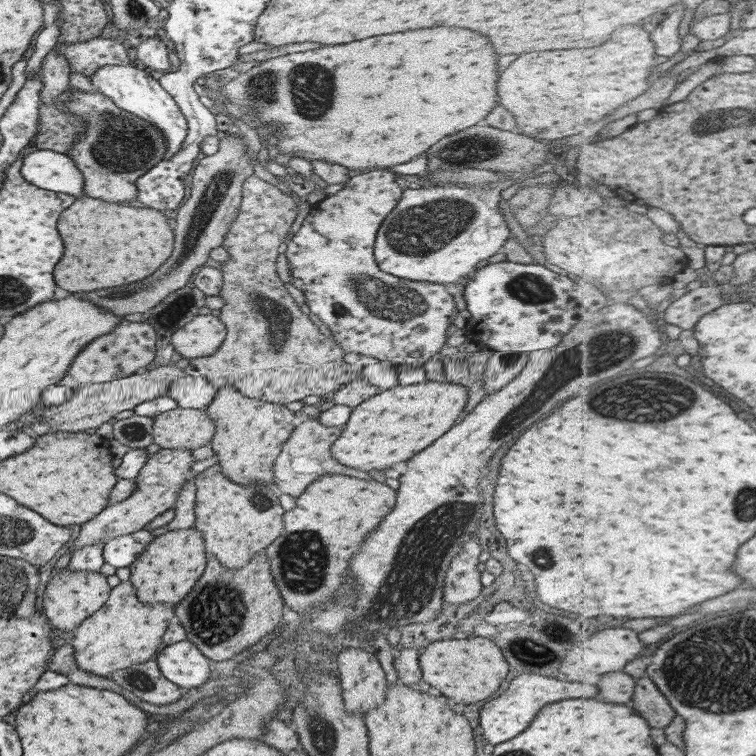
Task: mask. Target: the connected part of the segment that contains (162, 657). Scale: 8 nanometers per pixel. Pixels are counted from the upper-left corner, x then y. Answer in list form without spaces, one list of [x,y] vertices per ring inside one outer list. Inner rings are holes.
[[[187,640],[163,647],[155,663],[169,682],[181,688],[197,688],[209,676],[210,661]]]

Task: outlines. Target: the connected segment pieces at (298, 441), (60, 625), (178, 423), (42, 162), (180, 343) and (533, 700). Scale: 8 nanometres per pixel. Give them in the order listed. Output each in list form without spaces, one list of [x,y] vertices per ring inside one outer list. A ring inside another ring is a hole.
[[[307,419],[298,424],[289,438],[282,444],[280,453],[272,464],[274,486],[277,491],[297,498],[306,490],[307,485],[315,482],[323,474],[343,474],[343,476],[352,476],[363,480],[371,479],[366,472],[347,468],[331,456],[331,443],[339,437],[341,432],[342,427],[323,426],[319,423],[319,419]]]
[[[62,568],[49,578],[43,594],[42,611],[52,629],[60,630],[62,633],[74,632],[77,626],[95,610],[99,610],[109,596],[110,588],[105,582],[105,577],[99,572],[69,572]]]
[[[175,407],[153,417],[153,443],[159,448],[193,450],[211,440],[213,421],[197,409]]]
[[[38,149],[23,155],[21,177],[36,188],[69,196],[83,196],[83,178],[67,154]]]
[[[195,315],[183,328],[172,331],[170,343],[182,358],[193,361],[215,352],[225,338],[225,325],[212,315]]]
[[[535,673],[519,674],[509,682],[507,688],[501,696],[497,696],[497,700],[489,700],[487,704],[483,704],[483,708],[479,708],[479,727],[481,727],[481,736],[483,741],[493,746],[499,742],[505,742],[513,736],[517,736],[523,728],[527,728],[527,722],[533,720],[533,716],[539,712],[539,708],[543,708],[549,702],[561,700],[561,698],[569,698],[569,682],[562,677],[544,677]]]

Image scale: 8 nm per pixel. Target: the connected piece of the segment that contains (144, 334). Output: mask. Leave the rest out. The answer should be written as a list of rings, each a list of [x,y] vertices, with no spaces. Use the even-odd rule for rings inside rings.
[[[137,318],[121,320],[113,329],[93,338],[83,346],[56,385],[77,389],[97,382],[109,382],[131,376],[152,366],[155,347],[155,332],[149,324],[141,324],[141,320]]]

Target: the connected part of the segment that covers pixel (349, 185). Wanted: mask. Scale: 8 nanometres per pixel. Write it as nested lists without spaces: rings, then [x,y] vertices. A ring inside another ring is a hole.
[[[383,169],[353,176],[339,192],[310,206],[309,214],[289,239],[284,252],[289,264],[289,283],[303,293],[310,316],[333,338],[337,348],[344,353],[363,354],[393,364],[414,357],[431,358],[446,342],[445,330],[457,314],[453,293],[445,285],[397,278],[381,272],[375,262],[373,247],[377,229],[402,195],[395,178],[394,173]]]

